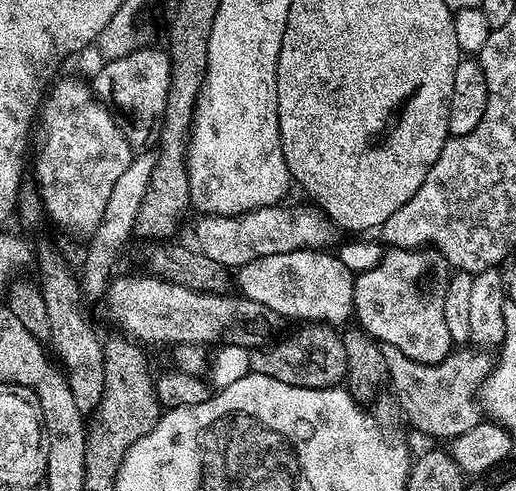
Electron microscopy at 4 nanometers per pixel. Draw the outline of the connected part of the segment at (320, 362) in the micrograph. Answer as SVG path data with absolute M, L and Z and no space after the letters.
M309 322L297 326L290 334L282 336L278 342L266 341L250 353L249 369L254 374L271 376L271 380L283 380L299 388L340 387L346 381L347 348L343 348L340 333L332 325L324 322Z

